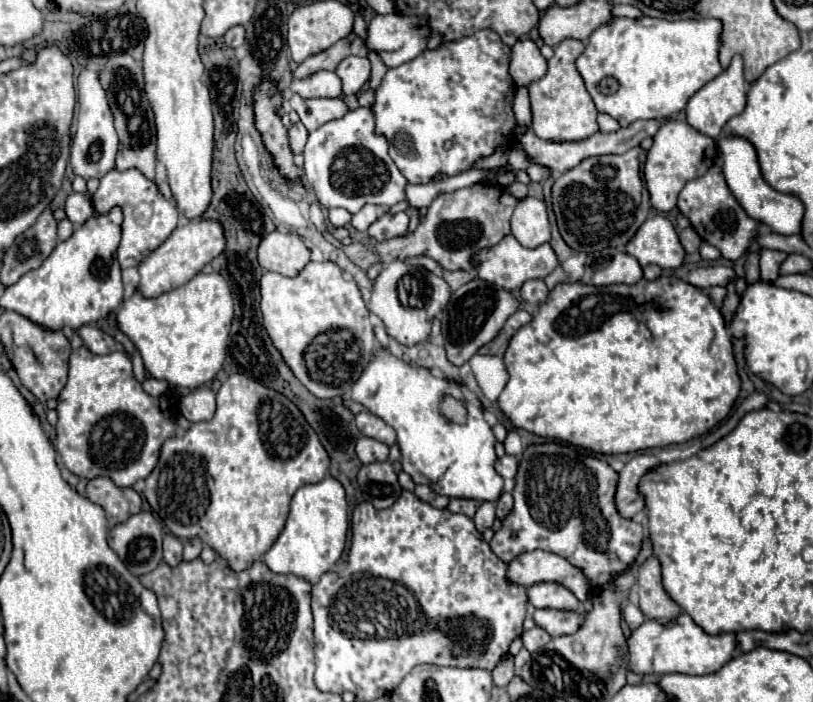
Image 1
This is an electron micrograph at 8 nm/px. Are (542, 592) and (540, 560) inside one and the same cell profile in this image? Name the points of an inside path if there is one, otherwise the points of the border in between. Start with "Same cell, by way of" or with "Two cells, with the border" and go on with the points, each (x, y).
Two cells, with the border (526, 588), (531, 588), (537, 583), (546, 582), (563, 585), (564, 588), (569, 589), (569, 591), (575, 594), (575, 597), (577, 597), (582, 606)

